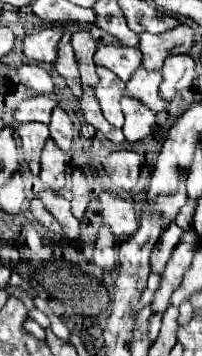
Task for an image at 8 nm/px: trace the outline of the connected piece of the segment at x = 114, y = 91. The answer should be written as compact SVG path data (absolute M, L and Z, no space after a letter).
M103 66L97 68L97 76L99 76L99 84L93 90L95 90L97 102L103 110L103 116L107 118L107 122L121 128L123 126L123 112L119 108L119 100L125 92L125 82L119 80L111 70L107 70Z

